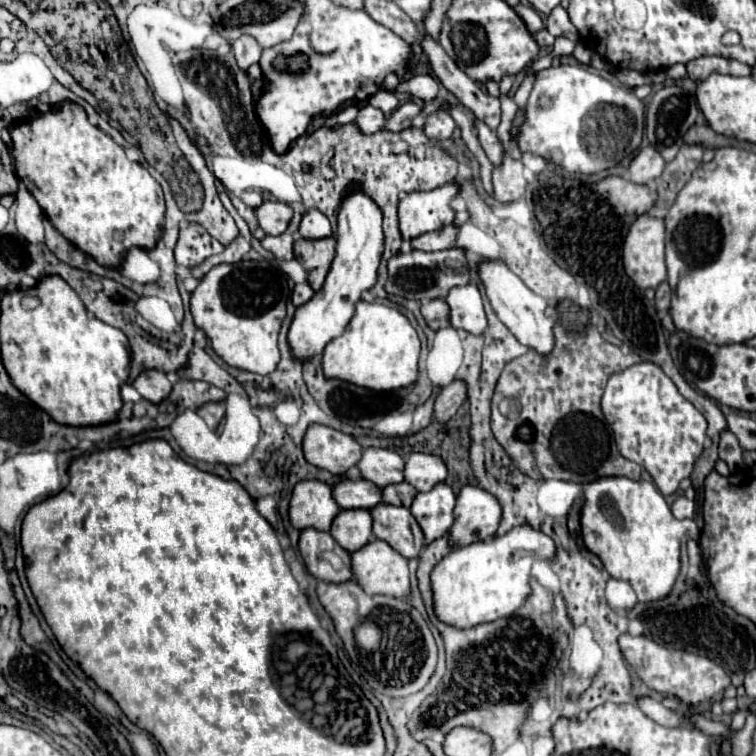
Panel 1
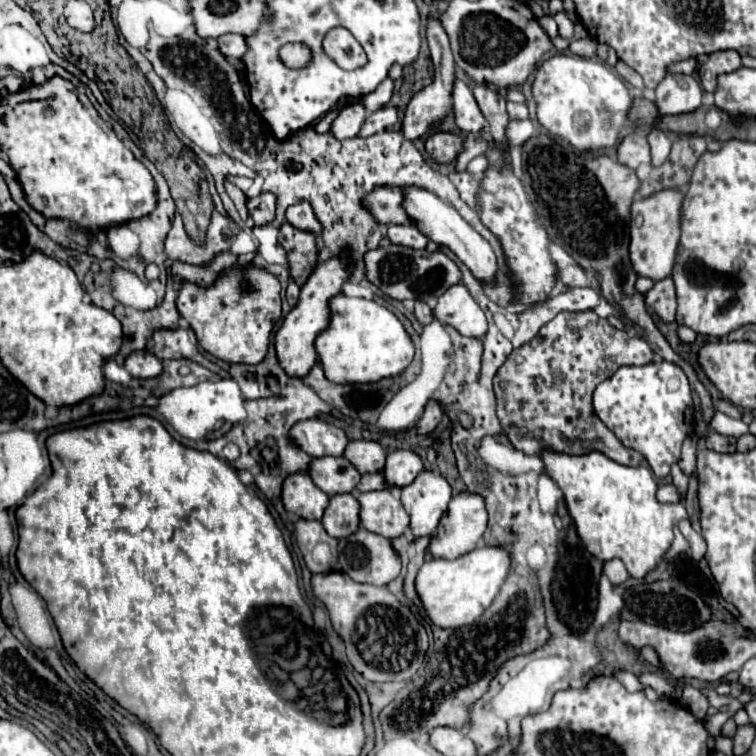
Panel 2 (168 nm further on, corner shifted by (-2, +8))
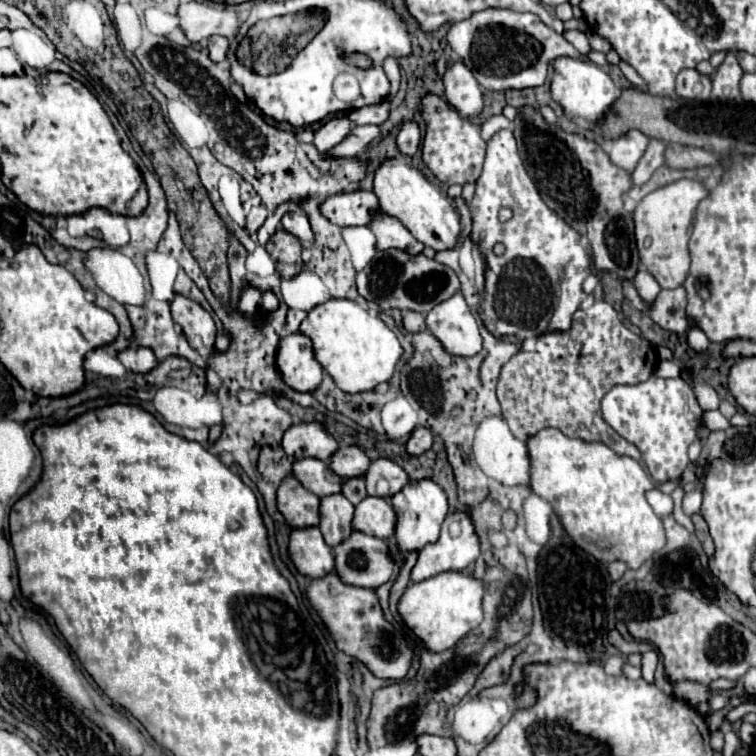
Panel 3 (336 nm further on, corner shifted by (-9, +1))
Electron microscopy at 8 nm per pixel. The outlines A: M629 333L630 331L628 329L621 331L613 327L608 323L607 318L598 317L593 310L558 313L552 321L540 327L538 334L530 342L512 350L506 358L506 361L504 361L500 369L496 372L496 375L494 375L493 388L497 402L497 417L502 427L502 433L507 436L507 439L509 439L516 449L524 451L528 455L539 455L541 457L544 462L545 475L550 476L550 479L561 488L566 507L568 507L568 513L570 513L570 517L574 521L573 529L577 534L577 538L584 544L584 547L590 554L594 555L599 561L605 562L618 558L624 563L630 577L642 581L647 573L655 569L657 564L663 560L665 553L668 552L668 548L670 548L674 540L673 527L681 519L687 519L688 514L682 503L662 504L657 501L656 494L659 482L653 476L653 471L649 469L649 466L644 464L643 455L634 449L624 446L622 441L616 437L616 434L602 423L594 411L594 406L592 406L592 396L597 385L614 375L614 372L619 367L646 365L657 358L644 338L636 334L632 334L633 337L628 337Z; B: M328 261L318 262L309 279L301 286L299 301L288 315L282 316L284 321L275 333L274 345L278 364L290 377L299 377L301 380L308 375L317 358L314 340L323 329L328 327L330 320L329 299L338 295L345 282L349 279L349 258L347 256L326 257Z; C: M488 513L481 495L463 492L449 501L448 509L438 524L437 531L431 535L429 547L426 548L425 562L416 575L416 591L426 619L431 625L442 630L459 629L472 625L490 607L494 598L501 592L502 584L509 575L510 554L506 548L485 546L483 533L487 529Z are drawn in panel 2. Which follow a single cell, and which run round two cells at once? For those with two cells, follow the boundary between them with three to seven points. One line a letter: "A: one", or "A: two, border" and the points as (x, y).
A: two, border (539, 454), (543, 449), (568, 454), (599, 450), (621, 464), (635, 466), (643, 463)
B: one
C: two, border (483, 545), (466, 551), (456, 558), (431, 558), (425, 562)

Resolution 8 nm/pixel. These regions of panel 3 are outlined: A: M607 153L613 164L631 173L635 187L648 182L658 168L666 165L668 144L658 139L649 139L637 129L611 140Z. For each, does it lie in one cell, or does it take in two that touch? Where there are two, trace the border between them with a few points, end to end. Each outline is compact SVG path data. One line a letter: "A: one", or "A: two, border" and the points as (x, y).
A: two, border (650, 139), (643, 155), (631, 173)

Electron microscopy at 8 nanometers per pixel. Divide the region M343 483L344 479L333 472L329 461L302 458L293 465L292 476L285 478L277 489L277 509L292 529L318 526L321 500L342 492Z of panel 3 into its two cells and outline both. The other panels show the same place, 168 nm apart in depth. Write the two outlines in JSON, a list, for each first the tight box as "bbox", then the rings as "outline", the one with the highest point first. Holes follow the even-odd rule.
[{"bbox":[293,458,344,498],"outline":[[[302,458],[293,465],[293,476],[318,498],[342,492],[344,479],[333,472],[329,461]]]},{"bbox":[277,475,321,529],"outline":[[[293,475],[277,489],[277,509],[292,529],[318,526],[321,500]]]}]

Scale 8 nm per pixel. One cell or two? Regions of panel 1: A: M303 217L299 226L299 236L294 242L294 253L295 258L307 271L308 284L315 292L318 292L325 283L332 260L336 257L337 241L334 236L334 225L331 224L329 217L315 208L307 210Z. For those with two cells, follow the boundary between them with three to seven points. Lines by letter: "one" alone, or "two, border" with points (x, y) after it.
A: two, border (333, 235), (317, 239), (298, 236)

